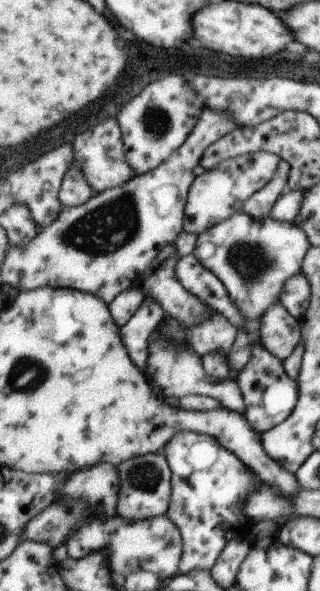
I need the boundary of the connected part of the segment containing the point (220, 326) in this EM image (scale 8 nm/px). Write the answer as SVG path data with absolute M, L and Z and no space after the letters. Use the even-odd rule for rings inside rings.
M211 308L207 314L209 316L203 322L185 330L187 342L201 358L205 354L223 354L227 358L237 340L237 328L223 314L213 312Z

